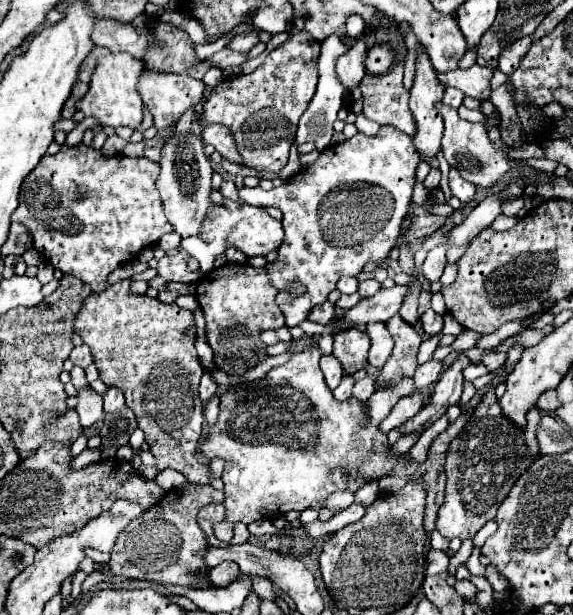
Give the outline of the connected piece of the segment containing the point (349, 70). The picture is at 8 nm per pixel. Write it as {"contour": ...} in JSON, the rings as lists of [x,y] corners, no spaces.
{"contour":[[[359,38],[357,44],[337,60],[337,78],[343,88],[347,88],[347,92],[353,92],[353,88],[360,84],[367,73],[364,64],[366,58],[367,44],[363,38]]]}

